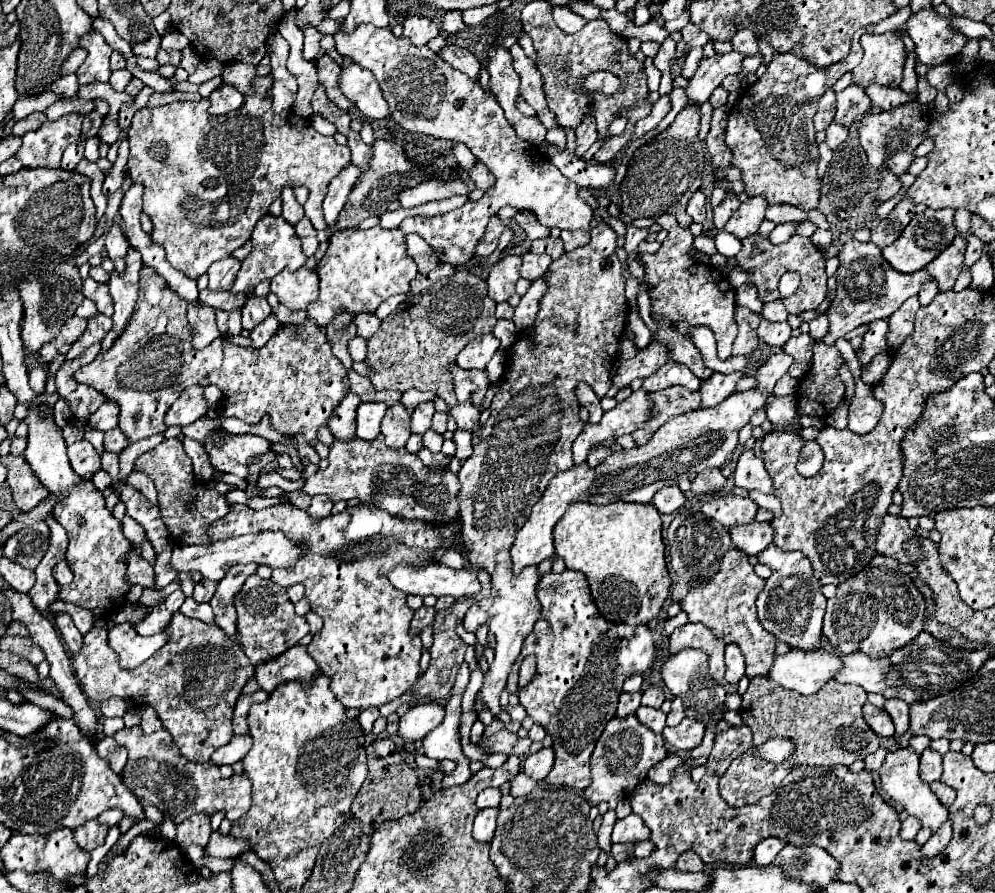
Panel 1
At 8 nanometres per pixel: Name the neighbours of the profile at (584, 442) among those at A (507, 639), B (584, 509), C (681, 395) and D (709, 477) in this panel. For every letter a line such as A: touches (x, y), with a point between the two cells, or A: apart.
A: touches (572, 445)
B: apart
C: touches (649, 416)
D: apart

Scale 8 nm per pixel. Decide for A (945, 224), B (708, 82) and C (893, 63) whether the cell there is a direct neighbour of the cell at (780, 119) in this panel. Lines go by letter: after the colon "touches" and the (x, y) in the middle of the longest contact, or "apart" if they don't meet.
A: apart
B: apart
C: touches (861, 44)

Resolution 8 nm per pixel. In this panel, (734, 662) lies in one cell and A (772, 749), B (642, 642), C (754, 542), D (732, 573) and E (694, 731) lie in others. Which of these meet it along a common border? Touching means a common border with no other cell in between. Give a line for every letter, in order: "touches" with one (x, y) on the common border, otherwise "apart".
A: apart
B: apart
C: apart
D: touches (741, 653)
E: apart

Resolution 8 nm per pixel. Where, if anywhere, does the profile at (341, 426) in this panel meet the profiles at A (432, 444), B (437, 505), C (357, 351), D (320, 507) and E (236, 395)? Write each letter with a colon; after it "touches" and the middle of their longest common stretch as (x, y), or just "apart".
A: apart
B: touches (345, 439)
C: apart
D: apart
E: touches (335, 408)

